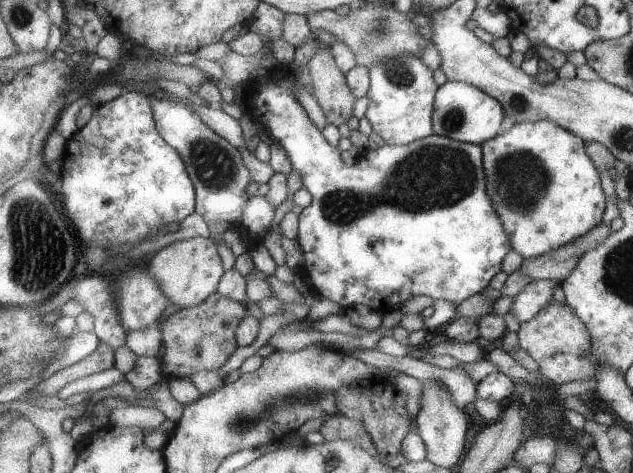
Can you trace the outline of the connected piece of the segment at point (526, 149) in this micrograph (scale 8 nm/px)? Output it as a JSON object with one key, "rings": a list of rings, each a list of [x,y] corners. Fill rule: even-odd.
{"rings":[[[527,121],[510,126],[502,134],[482,143],[488,175],[488,195],[511,236],[513,251],[523,258],[536,258],[556,251],[590,231],[604,219],[608,195],[602,187],[599,167],[587,150],[587,141],[554,121]]]}

